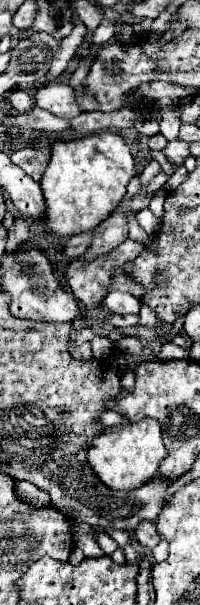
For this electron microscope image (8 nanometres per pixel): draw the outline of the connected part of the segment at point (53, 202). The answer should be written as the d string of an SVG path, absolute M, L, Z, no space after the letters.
M105 131L71 141L51 143L51 161L41 179L47 197L47 229L57 235L75 235L95 229L115 211L127 183L137 175L135 159L121 135Z

